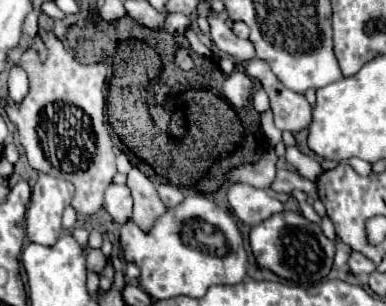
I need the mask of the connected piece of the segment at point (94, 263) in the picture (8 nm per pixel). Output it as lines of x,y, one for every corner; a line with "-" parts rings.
90,249
86,261
88,261
88,269
94,271
94,273
100,273
102,267
106,265
106,259
104,259
104,255
102,255
100,249

